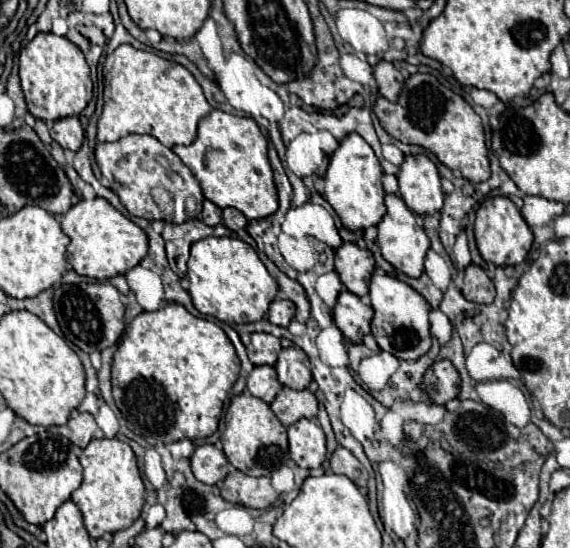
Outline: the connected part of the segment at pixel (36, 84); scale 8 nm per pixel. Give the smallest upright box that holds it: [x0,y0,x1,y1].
[20,34,93,122]

